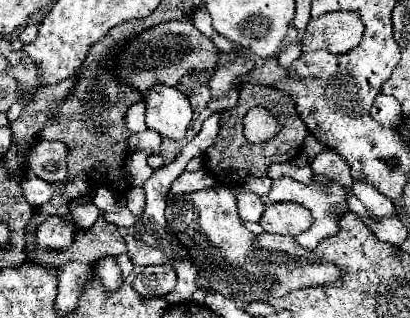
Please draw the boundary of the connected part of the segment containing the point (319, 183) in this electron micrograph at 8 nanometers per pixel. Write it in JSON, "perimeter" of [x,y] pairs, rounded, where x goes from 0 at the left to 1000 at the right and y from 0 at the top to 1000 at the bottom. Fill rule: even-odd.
{"perimeter":[[[763,544],[759,582],[715,569],[705,557],[676,563],[676,569],[666,569],[666,594],[656,601],[656,613],[637,619],[637,632],[646,632],[646,638],[666,638],[666,632],[720,632],[720,638],[734,638],[739,651],[749,651],[759,664],[759,676],[763,676],[763,708],[744,733],[724,739],[720,752],[724,752],[724,764],[734,777],[754,777],[754,783],[768,783],[788,752],[817,739],[827,726],[832,682],[846,670],[846,651],[841,651],[846,645],[846,601],[841,601],[841,588],[832,575],[807,569],[798,550],[773,550],[773,544]]]}

